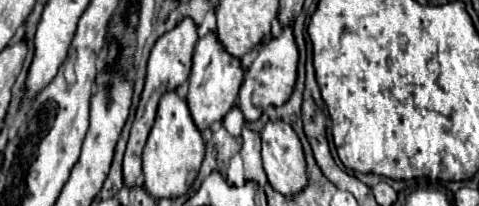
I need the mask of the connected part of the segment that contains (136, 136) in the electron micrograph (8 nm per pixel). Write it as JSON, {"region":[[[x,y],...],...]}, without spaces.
{"region":[[[184,18],[174,30],[166,32],[162,38],[156,40],[150,58],[148,58],[148,72],[146,72],[146,84],[140,96],[140,104],[136,108],[136,118],[130,130],[130,138],[128,138],[128,146],[124,152],[124,186],[136,186],[142,180],[142,148],[146,144],[146,138],[150,134],[150,128],[154,124],[156,118],[156,110],[158,110],[158,102],[160,98],[170,92],[176,90],[178,86],[182,86],[188,76],[190,76],[190,68],[192,68],[192,52],[194,46],[198,42],[198,32],[196,32],[196,24],[190,18]]]}

